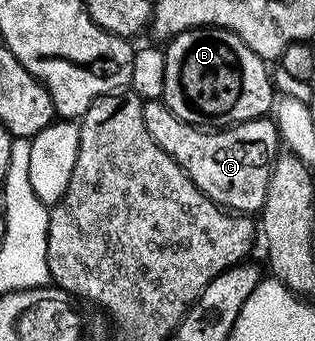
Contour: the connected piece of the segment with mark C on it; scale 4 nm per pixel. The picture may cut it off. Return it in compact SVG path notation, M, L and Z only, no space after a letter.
M147 100L143 103L143 119L149 136L153 136L159 147L169 152L173 160L177 160L177 164L191 177L193 184L197 184L197 188L205 192L205 196L209 196L228 212L255 216L262 211L267 199L271 167L275 165L275 159L281 150L279 127L270 117L251 118L248 122L236 122L223 128L227 130L215 130L212 134L206 134L205 131L198 130L198 125L184 122L162 100Z

